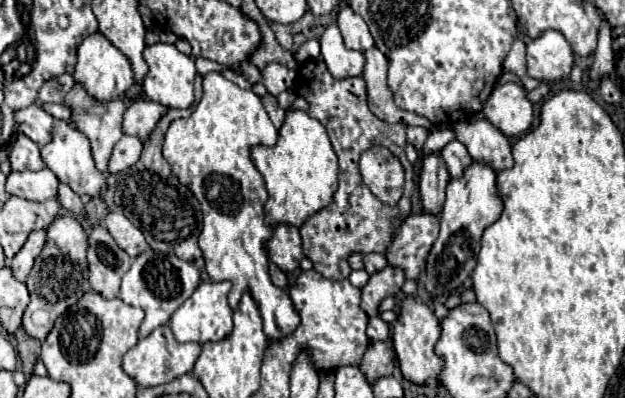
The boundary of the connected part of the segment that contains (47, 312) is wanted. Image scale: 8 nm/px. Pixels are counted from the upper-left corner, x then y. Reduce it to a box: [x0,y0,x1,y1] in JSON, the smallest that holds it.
[22,216,88,340]

